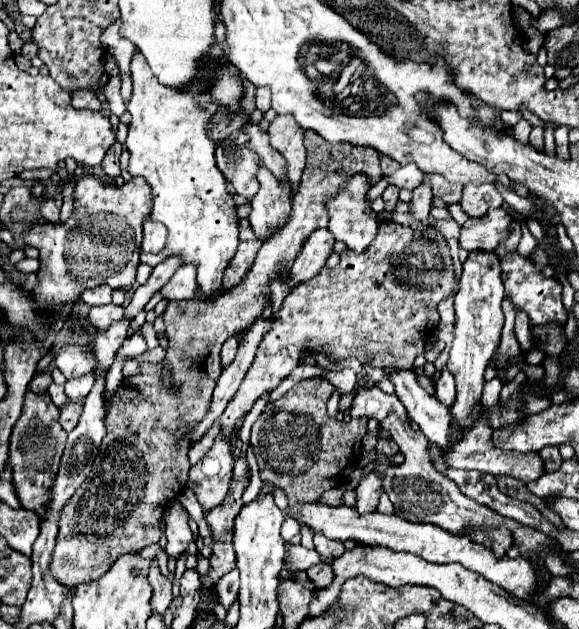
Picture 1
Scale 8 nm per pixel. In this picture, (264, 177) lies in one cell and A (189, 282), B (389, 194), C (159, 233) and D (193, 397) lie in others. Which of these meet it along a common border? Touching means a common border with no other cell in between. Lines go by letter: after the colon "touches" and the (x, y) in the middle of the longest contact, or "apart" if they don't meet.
A: apart
B: apart
C: apart
D: touches (286, 223)

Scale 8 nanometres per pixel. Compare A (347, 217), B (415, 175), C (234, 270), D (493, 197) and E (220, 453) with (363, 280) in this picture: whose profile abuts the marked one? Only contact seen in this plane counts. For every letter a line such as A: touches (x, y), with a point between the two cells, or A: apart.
A: touches (369, 244)
B: apart
C: apart
D: apart
E: touches (229, 444)

